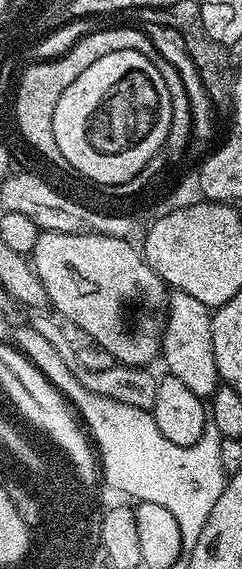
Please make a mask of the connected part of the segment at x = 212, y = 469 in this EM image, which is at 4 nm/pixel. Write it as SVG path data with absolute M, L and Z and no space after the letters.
M29 322L22 326L19 345L25 349L23 355L35 365L35 369L60 392L63 399L73 405L74 411L81 417L101 464L103 460L101 476L106 487L116 488L136 501L167 508L178 517L184 545L192 547L199 538L211 509L216 505L225 481L221 466L221 442L225 437L219 433L217 426L208 423L201 438L197 438L193 446L177 446L177 442L169 442L169 438L157 430L157 422L148 409L134 408L85 390L78 375L71 372L69 366L65 366L61 354L57 354L53 344L42 334L37 334Z

